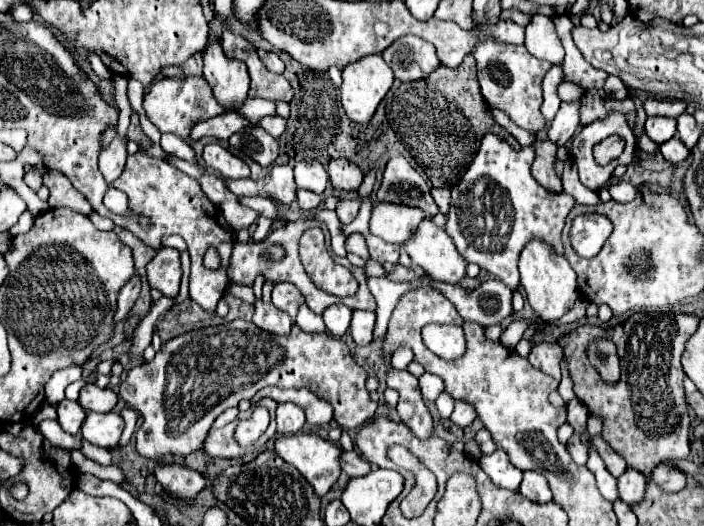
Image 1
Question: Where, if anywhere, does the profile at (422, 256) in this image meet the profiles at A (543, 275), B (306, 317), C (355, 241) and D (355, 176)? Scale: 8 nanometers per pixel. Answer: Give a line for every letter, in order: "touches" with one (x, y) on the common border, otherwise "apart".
A: apart
B: apart
C: apart
D: apart

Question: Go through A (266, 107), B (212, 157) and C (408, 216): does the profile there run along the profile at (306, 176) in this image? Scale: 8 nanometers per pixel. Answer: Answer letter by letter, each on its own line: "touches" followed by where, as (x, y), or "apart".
A: apart
B: apart
C: apart

